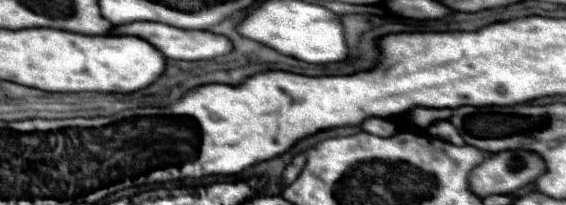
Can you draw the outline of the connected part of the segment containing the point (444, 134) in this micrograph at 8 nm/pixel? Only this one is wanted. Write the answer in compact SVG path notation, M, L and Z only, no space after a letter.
M443 121L443 123L435 125L435 127L429 127L427 133L429 133L429 135L437 135L437 137L441 137L441 139L453 143L453 145L465 145L465 141L461 139L459 131L457 131L449 121Z

